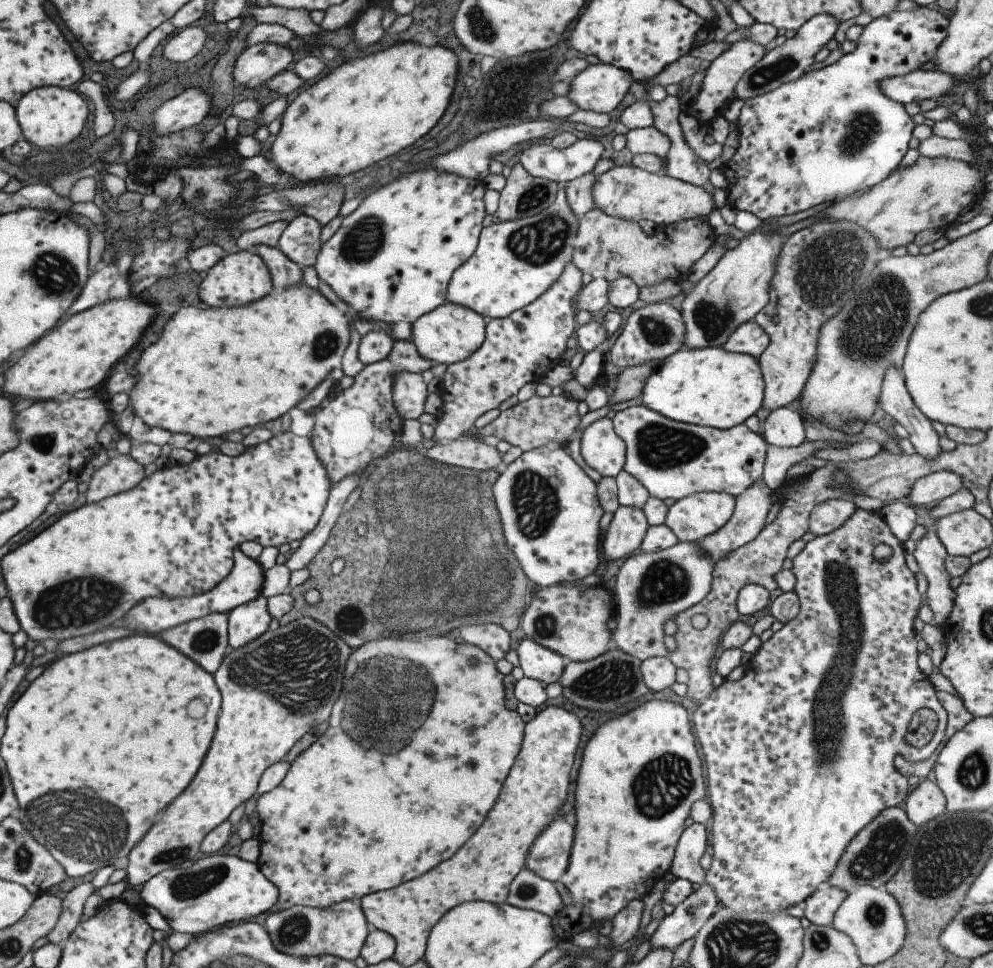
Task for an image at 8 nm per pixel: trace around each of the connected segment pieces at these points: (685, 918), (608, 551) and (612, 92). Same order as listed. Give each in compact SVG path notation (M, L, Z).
M701 885L677 904L671 914L661 919L648 938L650 950L675 950L684 940L692 939L705 920L713 916L719 907L711 886Z
M618 506L613 513L601 542L601 552L607 560L627 558L639 550L648 528L642 509Z
M588 64L585 70L581 70L577 76L573 76L568 82L569 90L564 96L569 98L579 110L591 110L592 112L611 112L631 86L632 78L626 70L621 70L613 65Z

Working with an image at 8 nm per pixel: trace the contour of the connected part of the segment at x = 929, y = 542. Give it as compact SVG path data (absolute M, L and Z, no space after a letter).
M933 527L926 530L921 540L915 541L912 555L918 570L923 572L927 580L923 603L927 604L932 612L932 622L944 622L953 608L955 594L949 587L949 574L943 566L943 560L948 554Z

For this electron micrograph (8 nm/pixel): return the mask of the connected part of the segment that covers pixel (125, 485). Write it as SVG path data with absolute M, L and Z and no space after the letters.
M129 454L109 458L106 464L93 470L85 492L86 504L135 488L145 476L143 468Z

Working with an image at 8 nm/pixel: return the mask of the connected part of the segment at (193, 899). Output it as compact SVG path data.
M212 854L192 862L188 868L169 868L162 870L142 884L139 892L146 906L152 906L165 918L172 932L185 932L195 937L211 932L229 922L241 922L267 912L277 902L278 890L259 872L256 864L245 862L238 856Z

